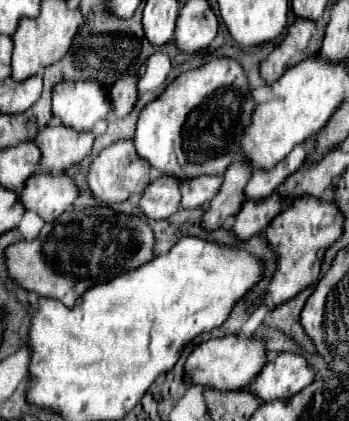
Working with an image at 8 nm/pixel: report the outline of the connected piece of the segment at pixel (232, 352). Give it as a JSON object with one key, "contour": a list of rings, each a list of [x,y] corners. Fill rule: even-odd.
{"contour":[[[238,336],[216,338],[202,342],[192,350],[192,354],[184,364],[184,380],[194,386],[212,388],[218,392],[244,390],[246,386],[250,386],[250,378],[254,378],[254,374],[262,370],[264,360],[266,360],[266,346],[262,340],[254,340],[254,338],[240,340]]]}

